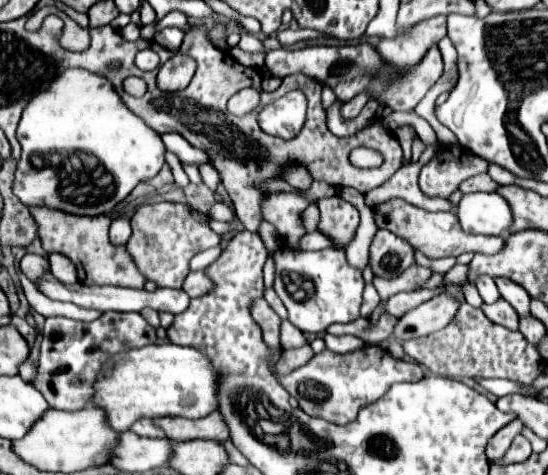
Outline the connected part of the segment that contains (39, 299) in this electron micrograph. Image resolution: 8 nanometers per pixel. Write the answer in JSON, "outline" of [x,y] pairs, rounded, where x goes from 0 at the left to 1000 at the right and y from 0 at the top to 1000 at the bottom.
{"outline":[[[31,573],[31,577],[35,577],[35,594],[42,602],[42,615],[46,615],[57,648],[64,657],[78,661],[82,669],[89,669],[89,665],[119,665],[119,669],[130,669],[130,674],[170,678],[188,661],[188,657],[177,657],[170,648],[148,648],[148,644],[137,644],[137,640],[126,640],[126,636],[97,636],[97,632],[82,627],[46,577],[38,577],[38,573]]]}

